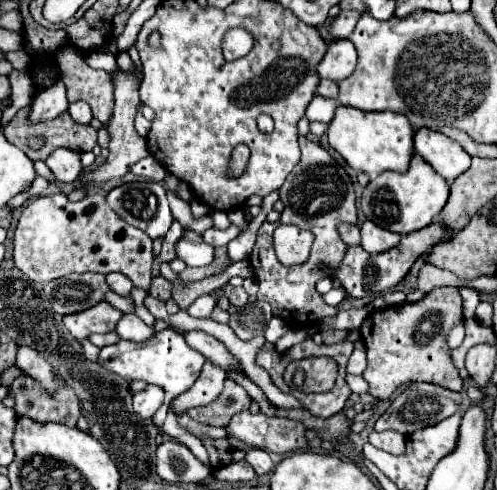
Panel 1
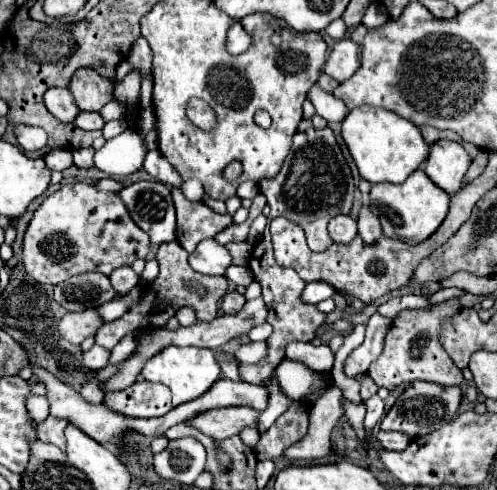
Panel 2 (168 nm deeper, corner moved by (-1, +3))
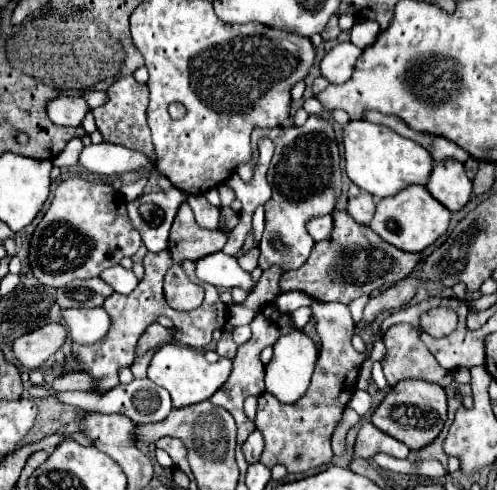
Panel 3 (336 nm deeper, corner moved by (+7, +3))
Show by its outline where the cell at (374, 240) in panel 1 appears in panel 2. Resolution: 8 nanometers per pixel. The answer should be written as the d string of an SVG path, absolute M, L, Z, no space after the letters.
M364 206L360 210L360 218L358 218L358 234L366 244L374 244L376 240L380 240L382 228L380 228L380 220L370 212L368 206Z

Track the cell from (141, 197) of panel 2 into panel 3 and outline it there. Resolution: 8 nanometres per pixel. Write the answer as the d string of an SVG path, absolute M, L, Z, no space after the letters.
M172 188L166 192L150 192L134 202L128 202L128 216L134 228L140 232L148 252L166 250L170 226L186 198L188 196L184 192Z

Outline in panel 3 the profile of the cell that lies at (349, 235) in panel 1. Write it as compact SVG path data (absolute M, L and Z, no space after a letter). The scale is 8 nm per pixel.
M316 216L308 222L308 234L314 238L314 242L326 240L332 232L332 216Z

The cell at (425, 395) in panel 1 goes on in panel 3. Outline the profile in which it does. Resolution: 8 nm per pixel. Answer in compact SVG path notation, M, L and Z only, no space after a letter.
M402 380L386 394L372 414L372 424L384 434L404 442L410 450L420 450L432 444L446 422L446 392L442 386L426 380Z

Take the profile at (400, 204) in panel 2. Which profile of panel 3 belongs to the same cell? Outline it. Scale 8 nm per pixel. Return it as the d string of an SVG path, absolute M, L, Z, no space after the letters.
M408 186L400 194L392 198L384 198L376 204L376 214L370 222L370 228L384 238L386 242L394 244L396 248L404 252L424 252L428 246L432 246L450 224L450 210L446 210L436 198L426 192L422 186Z

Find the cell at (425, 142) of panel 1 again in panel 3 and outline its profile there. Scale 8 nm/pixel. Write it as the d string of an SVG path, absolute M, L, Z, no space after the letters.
M454 160L434 166L426 190L450 212L460 212L472 198L472 182L466 176L464 164Z

